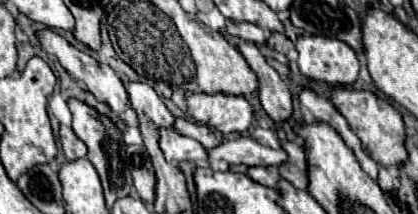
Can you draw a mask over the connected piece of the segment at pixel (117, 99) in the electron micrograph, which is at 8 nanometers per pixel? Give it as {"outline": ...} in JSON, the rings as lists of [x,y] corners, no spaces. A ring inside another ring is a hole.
{"outline":[[[51,28],[37,30],[37,38],[39,38],[41,48],[43,48],[47,54],[53,54],[53,56],[59,60],[59,64],[61,64],[75,80],[85,82],[87,90],[93,92],[97,100],[107,102],[115,112],[119,112],[119,116],[125,120],[127,126],[139,126],[139,122],[137,122],[137,118],[135,118],[135,110],[133,110],[133,108],[125,108],[125,100],[123,100],[123,98],[125,98],[125,88],[123,88],[123,84],[121,84],[117,72],[115,72],[111,66],[101,64],[101,62],[97,62],[91,54],[87,54],[87,52],[83,52],[83,50],[71,46],[67,38],[63,38],[61,34],[53,32]]]}

